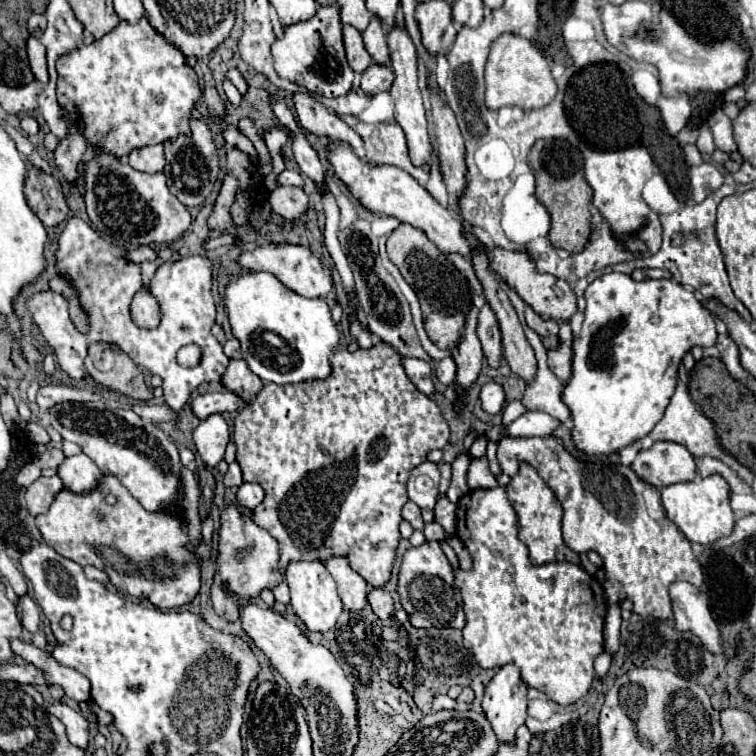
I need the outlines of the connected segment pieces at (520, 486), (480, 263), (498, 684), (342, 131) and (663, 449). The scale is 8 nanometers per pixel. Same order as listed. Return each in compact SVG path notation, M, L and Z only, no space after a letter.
M521 464L519 472L511 478L507 484L507 496L513 502L517 514L519 514L519 538L529 548L529 560L535 566L549 564L549 562L571 562L581 566L579 554L573 552L561 538L561 520L563 520L563 508L561 502L555 498L555 492L541 480L539 472L531 464Z
M475 250L475 252L473 252L473 266L475 266L477 278L479 278L481 284L483 284L485 298L487 298L489 306L493 308L493 312L495 312L495 316L497 316L497 320L499 320L501 334L503 334L503 356L505 356L505 360L509 362L511 370L513 370L525 384L529 384L529 380L533 380L533 376L537 374L537 360L535 360L533 348L529 348L529 342L525 340L525 332L523 332L523 328L521 328L521 324L519 324L519 320L517 320L515 308L511 306L507 294L501 290L495 272L491 272L491 270L487 268L487 258L485 258L485 254L483 254L481 250Z
M515 664L501 666L501 670L487 684L481 706L483 706L487 720L491 722L491 728L495 730L497 738L501 742L511 742L515 736L515 730L521 724L525 724L525 718L527 718L527 684L521 680L519 668Z
M295 92L293 94L293 104L297 110L297 118L301 128L305 128L311 134L317 136L327 136L327 138L337 138L349 142L355 150L363 148L361 138L337 116L331 114L319 100L315 100L309 94Z
M657 442L649 450L641 450L631 468L641 480L659 490L669 484L689 482L697 476L693 456L677 442Z

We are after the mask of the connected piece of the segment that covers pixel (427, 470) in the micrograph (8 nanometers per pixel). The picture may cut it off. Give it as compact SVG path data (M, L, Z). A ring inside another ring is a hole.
M423 462L417 468L413 468L409 482L407 482L407 494L409 500L415 502L419 508L423 520L433 520L433 508L439 498L439 468L433 462Z

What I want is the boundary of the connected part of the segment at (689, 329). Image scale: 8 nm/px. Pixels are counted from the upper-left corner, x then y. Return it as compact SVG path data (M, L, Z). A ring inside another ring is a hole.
M609 272L603 274L601 278L593 280L587 290L585 290L585 300L587 300L587 308L585 308L585 320L581 326L581 332L575 336L573 340L573 376L569 380L569 384L563 390L563 402L571 408L573 414L573 442L579 450L583 450L585 454L611 454L611 452L619 452L621 448L629 446L631 442L647 436L653 426L661 420L661 416L665 414L665 408L669 404L669 398L673 396L673 388L677 386L677 370L681 366L683 356L693 348L693 346L701 346L701 348L711 348L717 342L717 330L715 330L715 316L709 316L709 308L705 308L705 304L701 304L701 300L695 296L695 292L691 288L685 288L683 284L677 284L675 280L669 278L661 278L661 280L641 280L635 282L631 276L621 274L621 272ZM657 316L657 322L651 322L651 318Z

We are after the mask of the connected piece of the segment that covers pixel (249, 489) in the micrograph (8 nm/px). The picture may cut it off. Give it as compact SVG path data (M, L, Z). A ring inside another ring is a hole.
M243 482L237 490L237 504L245 506L245 508L255 508L263 500L263 496L265 496L265 492L259 484Z

